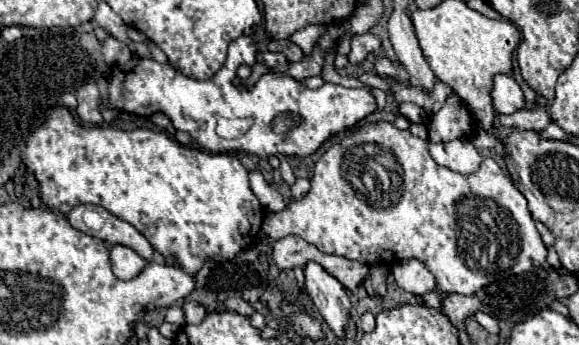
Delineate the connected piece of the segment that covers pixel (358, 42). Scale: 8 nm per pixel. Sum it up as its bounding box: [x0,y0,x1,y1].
[348,32,380,64]

